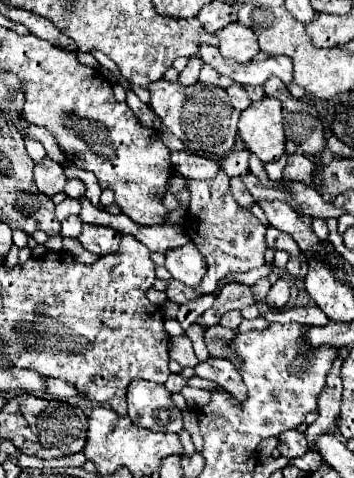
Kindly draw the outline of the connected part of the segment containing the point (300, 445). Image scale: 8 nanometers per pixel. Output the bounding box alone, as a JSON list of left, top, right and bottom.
[277,431,307,457]

